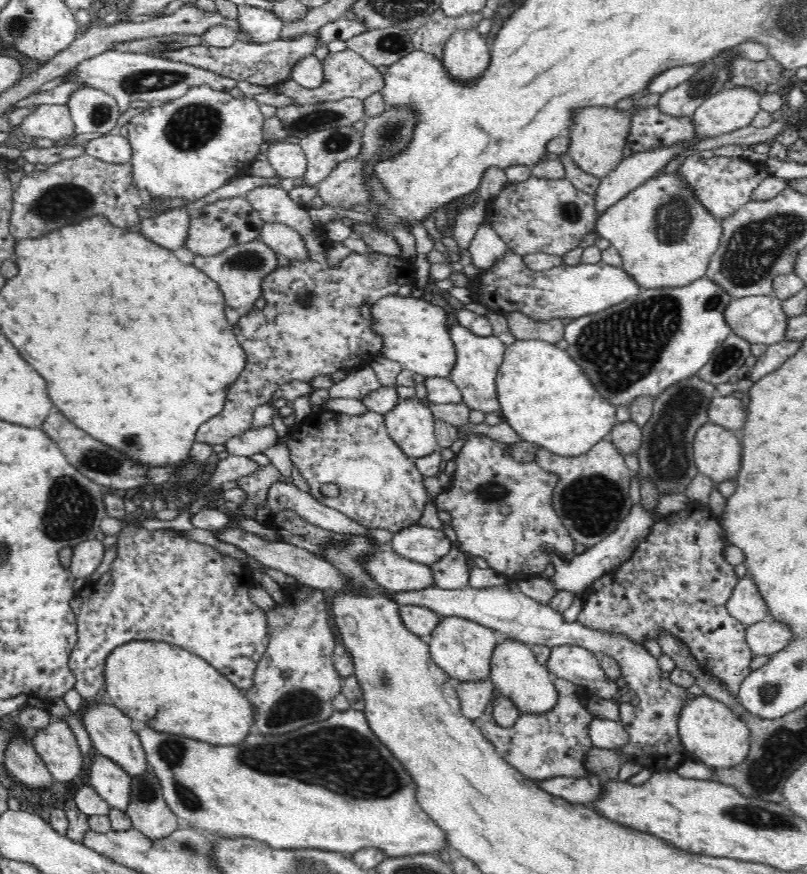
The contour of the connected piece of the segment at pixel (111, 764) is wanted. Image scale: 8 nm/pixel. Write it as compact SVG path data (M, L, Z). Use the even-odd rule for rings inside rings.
M97 751L91 757L89 776L86 781L111 806L126 812L130 776L113 760Z

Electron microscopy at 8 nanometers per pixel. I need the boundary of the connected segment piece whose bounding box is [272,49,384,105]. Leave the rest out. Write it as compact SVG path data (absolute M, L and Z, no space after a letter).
M350 49L337 53L330 52L326 61L322 63L322 69L324 69L324 82L318 88L304 88L292 78L288 78L280 84L274 84L272 87L278 91L278 94L283 93L288 98L293 98L298 105L309 105L350 97L364 101L370 94L381 91L384 86L382 70L372 66L363 56Z

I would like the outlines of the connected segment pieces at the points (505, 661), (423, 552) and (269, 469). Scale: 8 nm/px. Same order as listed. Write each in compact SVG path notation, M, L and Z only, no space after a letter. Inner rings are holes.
M501 636L491 650L491 658L490 672L487 673L490 680L517 706L519 712L547 711L555 704L557 696L554 683L551 682L553 676L548 668L538 662L531 648L524 642Z
M422 525L398 529L393 533L390 543L394 552L429 567L444 558L453 547L444 531Z
M262 466L262 470L258 474L248 474L248 476L240 476L235 478L248 496L246 504L243 507L238 506L241 512L248 518L254 518L256 506L264 506L267 504L267 491L274 482L280 481L280 474L274 466Z

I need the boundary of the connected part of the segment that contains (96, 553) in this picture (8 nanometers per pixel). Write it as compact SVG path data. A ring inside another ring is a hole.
M96 538L74 544L68 571L79 582L90 581L92 574L96 572L96 568L100 566L100 562L104 558L104 551L104 544Z

